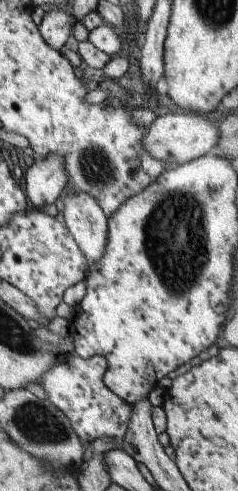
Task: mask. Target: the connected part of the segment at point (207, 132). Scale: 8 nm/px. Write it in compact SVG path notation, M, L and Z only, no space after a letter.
M177 112L159 115L153 123L148 126L145 136L142 138L143 148L154 159L160 160L168 165L168 168L191 162L203 155L214 152L218 144L218 123L207 119L203 113Z

